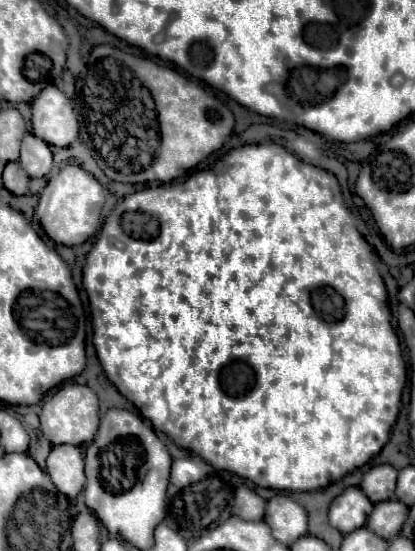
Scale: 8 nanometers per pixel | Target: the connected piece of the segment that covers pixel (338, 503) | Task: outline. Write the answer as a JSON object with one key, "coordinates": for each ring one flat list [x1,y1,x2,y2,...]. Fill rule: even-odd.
{"coordinates":[[347,487,329,505,329,523,343,535,365,525,373,503,363,495,359,487]]}

